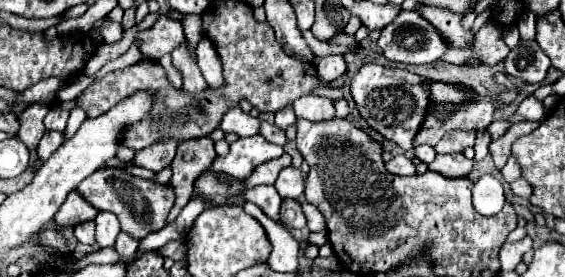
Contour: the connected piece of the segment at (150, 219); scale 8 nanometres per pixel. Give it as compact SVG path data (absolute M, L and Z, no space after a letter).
M122 168L96 170L94 174L90 174L90 178L86 178L84 182L78 184L76 192L82 194L82 198L86 202L90 202L96 210L114 212L122 224L122 230L138 240L144 238L146 234L156 232L166 226L166 218L168 218L168 214L174 206L174 200L176 200L174 188L170 188L168 184L156 184L152 180L134 178L132 174L128 174Z

